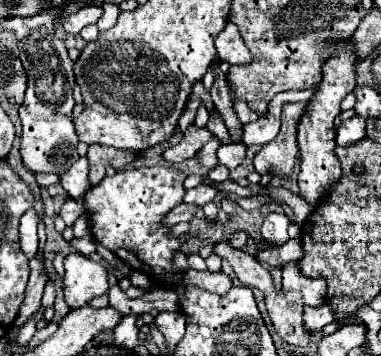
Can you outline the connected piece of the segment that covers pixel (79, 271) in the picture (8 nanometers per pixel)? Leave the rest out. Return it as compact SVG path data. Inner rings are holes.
M81 253L65 257L63 295L69 307L83 307L89 299L107 293L107 271Z

